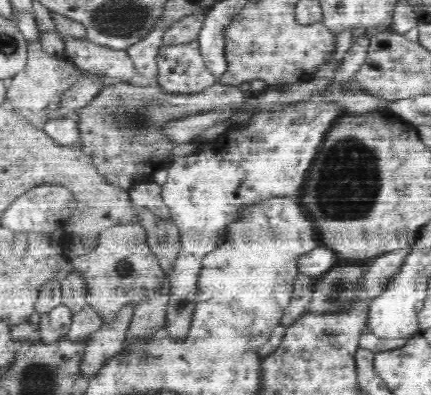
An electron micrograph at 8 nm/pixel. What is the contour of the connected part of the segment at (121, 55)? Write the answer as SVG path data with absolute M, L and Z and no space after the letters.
M57 32L63 40L64 51L61 58L65 62L89 73L122 78L122 80L138 75L137 69L126 50L115 50L113 47L91 42L86 37L81 38L81 36Z

